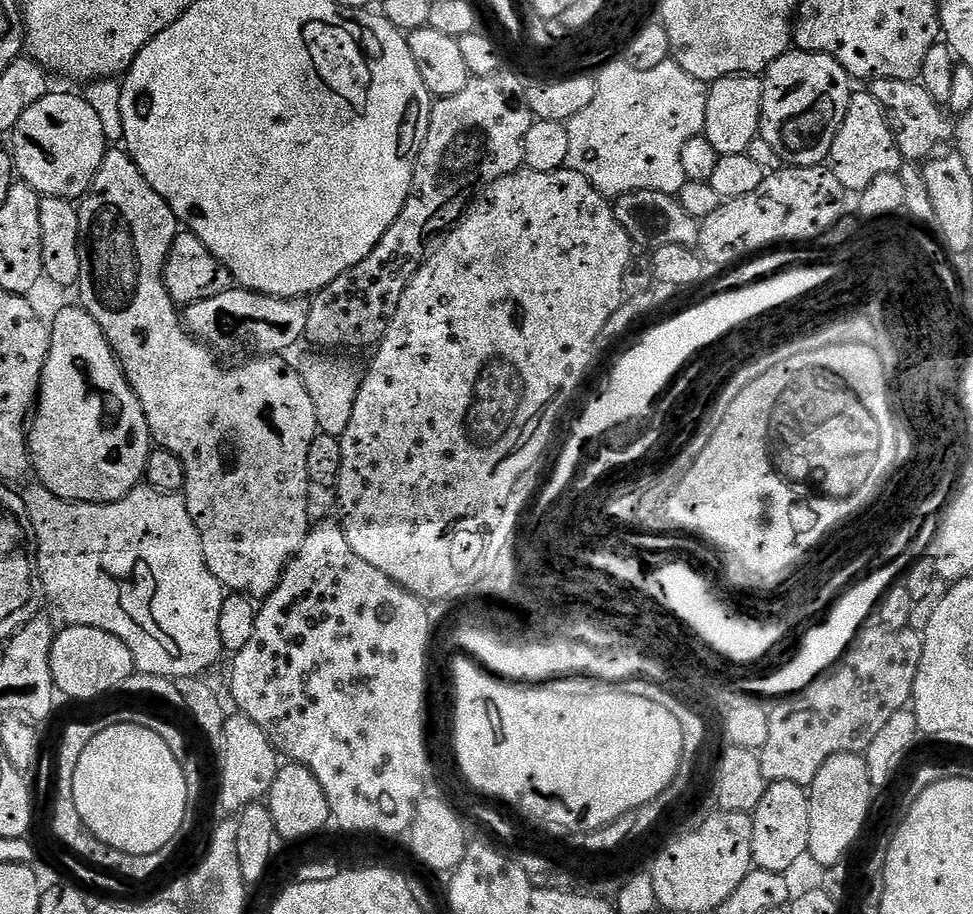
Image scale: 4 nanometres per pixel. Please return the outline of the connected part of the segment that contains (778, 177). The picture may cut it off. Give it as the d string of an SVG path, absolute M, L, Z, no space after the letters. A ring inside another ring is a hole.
M815 164L809 168L793 168L782 166L776 172L769 172L764 177L762 186L746 198L734 198L720 203L718 210L710 214L700 225L700 243L698 251L709 265L724 268L727 264L736 264L743 256L752 256L771 244L784 244L787 240L816 240L823 237L830 226L834 226L846 215L844 208L850 200L850 193L838 182L831 167Z

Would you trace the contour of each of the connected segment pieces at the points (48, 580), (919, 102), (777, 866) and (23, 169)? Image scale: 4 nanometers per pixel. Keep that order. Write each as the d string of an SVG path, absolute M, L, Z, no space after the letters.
M36 486L33 492L23 493L24 505L32 519L34 533L34 564L38 569L38 584L44 587L50 603L68 626L90 626L98 630L106 630L106 634L114 634L126 642L132 655L132 662L137 673L166 676L177 680L183 676L200 676L207 668L212 668L225 655L222 646L222 634L218 634L218 618L222 618L222 606L226 589L223 584L210 574L210 566L206 566L206 554L202 554L202 538L200 531L194 526L194 518L190 518L190 510L186 506L183 495L175 492L159 492L151 486L135 488L126 494L123 500L113 504L75 504L72 500L63 500L43 486Z
M898 78L873 80L870 91L874 98L878 98L878 106L882 106L884 117L888 119L888 125L892 128L900 155L905 161L927 161L937 151L935 148L943 142L944 135L947 132L949 135L949 117L945 109L937 104L934 98L930 98L924 85L916 80L899 80Z
M774 782L765 787L762 802L751 813L754 842L752 863L762 870L787 873L808 856L810 842L810 802L808 792L794 782Z
M56 90L49 91L48 95L34 102L34 106L30 106L30 110L26 110L22 118L18 118L18 122L12 127L10 139L10 151L12 160L16 163L17 177L39 192L41 197L53 196L73 202L88 195L88 187L98 174L105 154L110 151L108 140L103 136L101 119L85 97L80 94L71 96L68 92Z

